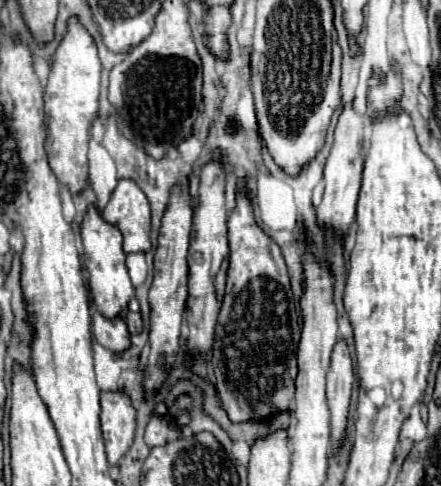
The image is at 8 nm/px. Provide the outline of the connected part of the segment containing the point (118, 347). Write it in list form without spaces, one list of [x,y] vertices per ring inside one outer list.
[[[93,308],[93,336],[103,348],[115,354],[125,352],[131,346],[125,320],[121,316],[117,316],[115,320],[107,320],[95,308]]]

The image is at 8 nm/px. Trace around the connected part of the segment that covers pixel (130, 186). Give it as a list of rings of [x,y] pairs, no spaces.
[[[119,180],[107,208],[103,210],[103,218],[121,230],[125,254],[145,254],[151,250],[149,202],[133,180]]]

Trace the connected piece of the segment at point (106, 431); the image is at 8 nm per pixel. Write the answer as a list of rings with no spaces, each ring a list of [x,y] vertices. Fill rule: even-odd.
[[[101,392],[101,430],[109,466],[117,466],[135,434],[135,408],[123,392]]]

